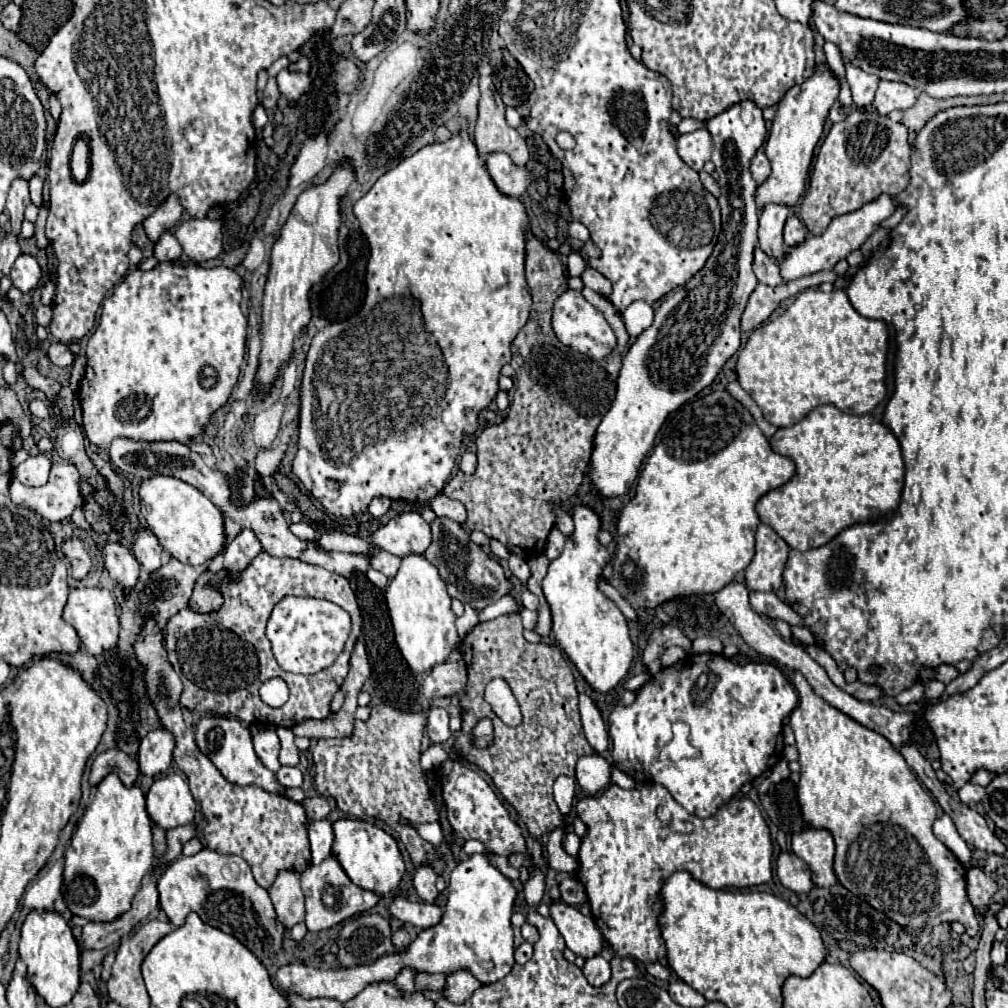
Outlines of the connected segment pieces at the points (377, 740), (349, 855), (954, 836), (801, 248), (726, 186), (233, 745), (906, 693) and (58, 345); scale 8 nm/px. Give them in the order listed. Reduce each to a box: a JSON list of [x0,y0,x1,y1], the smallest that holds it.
[[312,704,438,866],[332,818,406,898],[934,814,970,864],[778,194,896,284],[590,98,768,498],[196,716,284,794],[896,682,924,704],[48,342,74,366]]

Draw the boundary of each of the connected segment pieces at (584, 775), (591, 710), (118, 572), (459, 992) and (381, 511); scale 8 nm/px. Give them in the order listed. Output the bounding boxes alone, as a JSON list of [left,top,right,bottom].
[[576,756,612,794],[580,694,608,752],[104,542,140,590],[446,970,482,1004],[368,498,392,518]]

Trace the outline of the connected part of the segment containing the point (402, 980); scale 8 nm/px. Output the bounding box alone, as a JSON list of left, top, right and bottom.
[394,966,416,992]

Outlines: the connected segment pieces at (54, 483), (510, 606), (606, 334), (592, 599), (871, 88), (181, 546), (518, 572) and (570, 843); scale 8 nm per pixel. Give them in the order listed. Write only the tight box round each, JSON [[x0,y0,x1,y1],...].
[[10,463,82,522],[480,594,520,620],[552,290,616,358],[542,504,634,692],[844,58,880,108],[140,476,224,564],[508,554,530,584],[564,832,580,856]]

